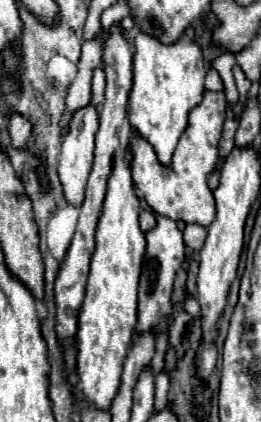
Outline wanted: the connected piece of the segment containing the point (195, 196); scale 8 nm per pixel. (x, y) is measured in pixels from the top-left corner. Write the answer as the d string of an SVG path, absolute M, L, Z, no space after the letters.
M205 92L203 102L197 108L193 108L189 114L189 126L177 144L171 166L161 166L157 162L157 156L149 142L141 140L139 136L131 138L129 148L133 154L133 164L131 164L133 182L155 214L173 220L183 220L187 224L199 224L205 228L213 222L215 200L213 200L213 192L207 186L207 176L215 168L219 168L217 142L221 138L223 122L225 122L225 94Z

